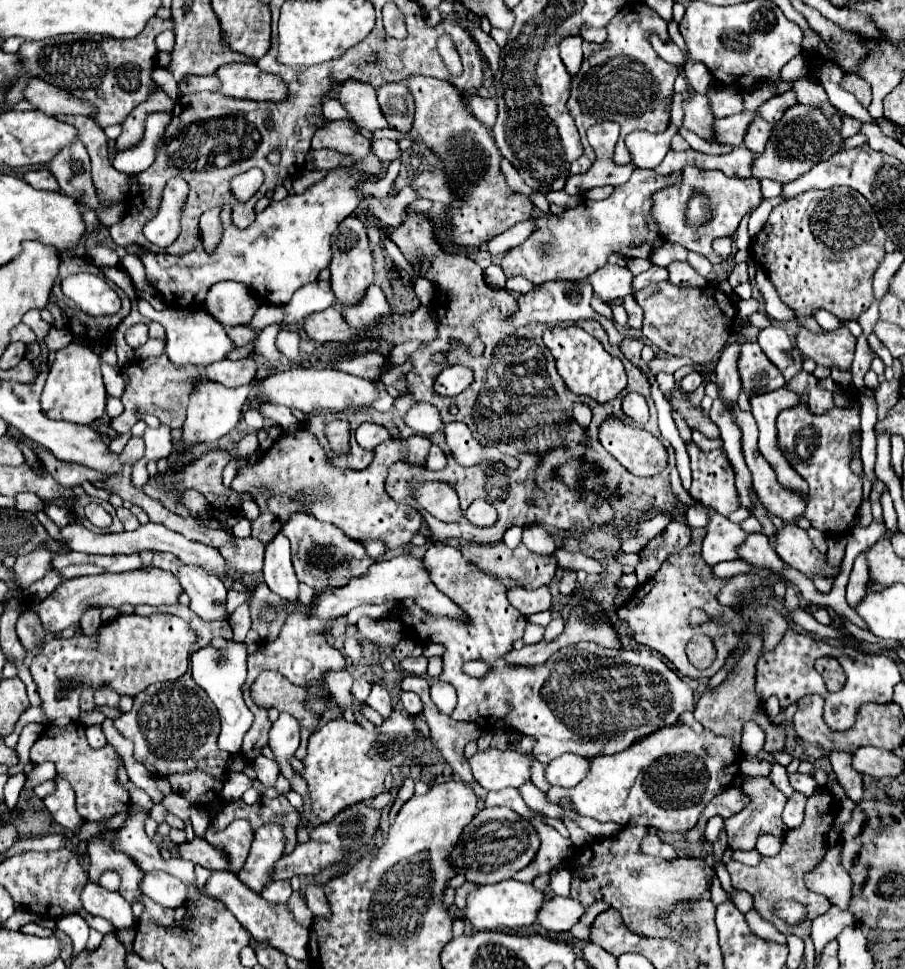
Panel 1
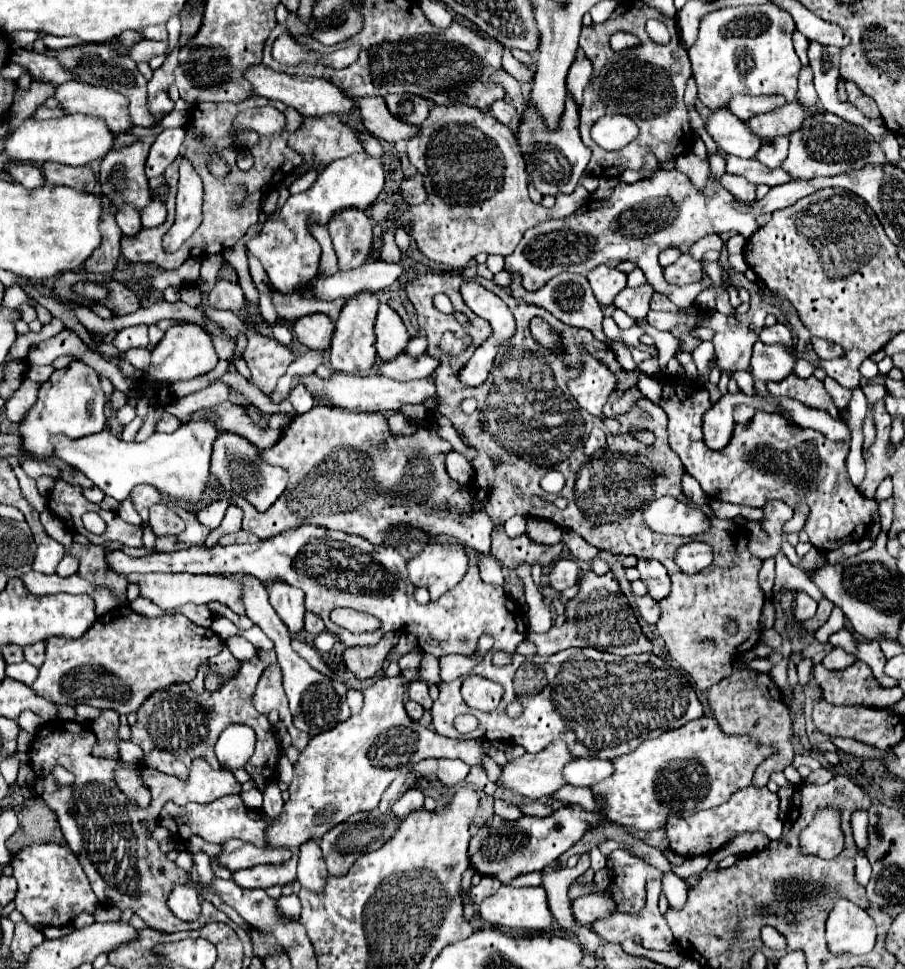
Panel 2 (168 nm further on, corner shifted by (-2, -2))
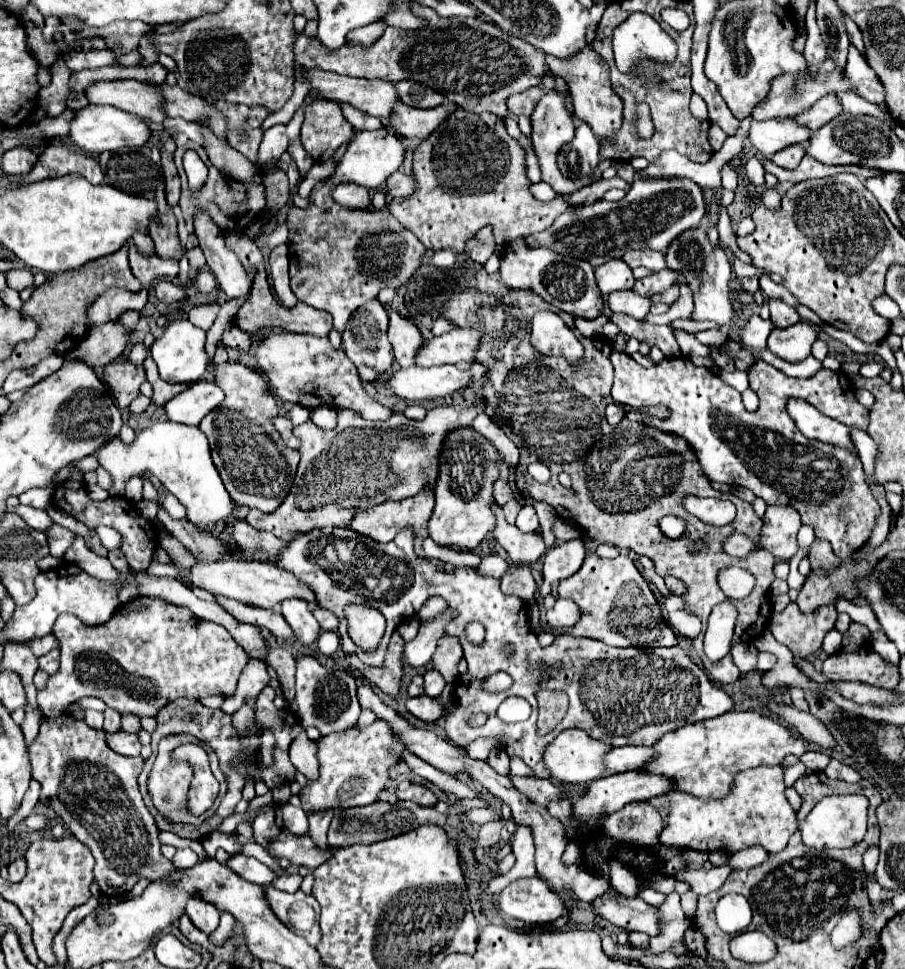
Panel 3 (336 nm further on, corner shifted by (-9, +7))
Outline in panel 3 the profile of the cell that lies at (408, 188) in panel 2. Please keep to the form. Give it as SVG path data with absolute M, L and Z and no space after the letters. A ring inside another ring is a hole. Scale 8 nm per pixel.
M395 172L387 178L387 194L395 196L411 196L417 190L417 180L405 172Z

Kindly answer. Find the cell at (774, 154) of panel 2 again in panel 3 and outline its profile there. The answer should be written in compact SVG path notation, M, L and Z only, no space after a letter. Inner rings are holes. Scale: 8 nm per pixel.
M791 144L791 146L775 152L775 154L771 156L771 160L773 160L777 166L783 166L783 168L793 170L793 168L801 162L803 156L805 156L803 146L801 146L801 144Z

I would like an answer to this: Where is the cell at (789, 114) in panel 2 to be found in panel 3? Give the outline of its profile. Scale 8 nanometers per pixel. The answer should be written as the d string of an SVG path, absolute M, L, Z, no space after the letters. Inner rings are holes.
M823 96L821 100L817 100L811 108L807 108L805 112L793 116L793 122L809 128L809 130L817 130L819 126L823 126L825 122L829 122L829 118L835 118L835 114L841 114L841 106L837 102L837 98Z

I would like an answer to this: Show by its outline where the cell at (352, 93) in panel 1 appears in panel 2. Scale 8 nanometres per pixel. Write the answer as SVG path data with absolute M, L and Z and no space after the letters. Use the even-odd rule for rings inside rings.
M362 97L358 101L358 109L360 109L360 115L364 119L366 131L374 133L382 141L398 143L402 139L412 139L412 135L418 133L418 127L396 119L388 111L382 97Z

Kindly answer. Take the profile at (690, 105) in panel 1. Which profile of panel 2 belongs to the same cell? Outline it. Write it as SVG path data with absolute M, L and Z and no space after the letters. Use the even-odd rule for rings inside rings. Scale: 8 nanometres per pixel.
M728 109L714 111L706 121L706 131L722 151L744 159L756 157L758 149L764 143L762 139L758 139L758 135L750 131L750 127L746 127L744 121L740 121Z

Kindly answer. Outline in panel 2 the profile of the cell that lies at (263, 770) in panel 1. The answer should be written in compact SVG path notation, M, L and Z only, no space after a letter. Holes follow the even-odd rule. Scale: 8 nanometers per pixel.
M270 781L270 783L266 785L266 791L264 791L264 805L262 805L266 817L268 817L268 819L278 819L278 815L282 813L282 805L284 805L284 801L282 801L280 789L278 789L276 781Z

